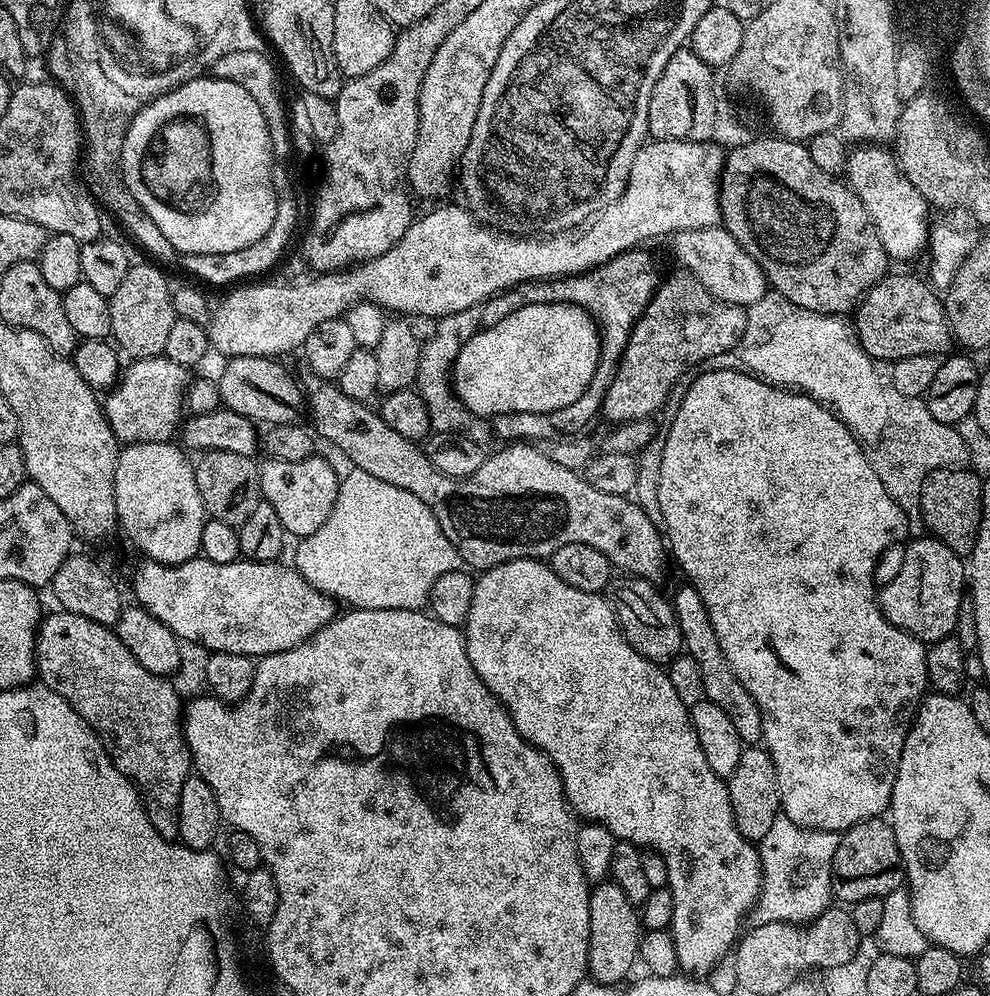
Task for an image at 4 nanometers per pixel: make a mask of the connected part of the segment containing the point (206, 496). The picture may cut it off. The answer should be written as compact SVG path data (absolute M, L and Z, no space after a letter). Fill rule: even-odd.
M231 450L205 452L195 461L196 485L202 494L205 513L226 526L239 529L254 514L254 506L262 503L260 495L260 464L246 454L234 454Z

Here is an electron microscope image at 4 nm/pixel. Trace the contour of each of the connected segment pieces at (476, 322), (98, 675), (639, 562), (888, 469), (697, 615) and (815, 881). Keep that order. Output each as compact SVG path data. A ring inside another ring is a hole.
M476 304L473 308L458 310L449 316L441 316L435 321L432 333L420 345L420 357L418 358L418 374L414 385L415 391L426 402L426 410L430 414L432 432L442 434L458 434L462 438L470 438L470 442L478 442L485 450L491 449L496 436L492 433L491 419L474 414L464 406L455 392L452 391L452 364L458 358L462 346L474 338L474 334L482 328L485 305Z
M55 610L43 617L36 634L36 670L39 683L54 690L63 700L70 702L76 713L96 732L96 737L108 752L108 757L120 773L136 785L148 809L150 826L162 834L164 840L175 841L179 837L178 806L182 802L182 786L193 775L192 755L184 737L182 700L176 693L173 681L166 676L150 674L141 666L138 658L122 646L115 631L107 624L90 622L82 614L70 614Z
M313 374L306 376L302 380L302 391L310 416L312 412L311 427L315 435L321 441L329 440L349 460L347 463L351 467L366 470L366 474L374 474L374 478L382 478L382 482L390 482L390 486L410 490L410 494L414 494L414 498L423 502L434 514L434 518L438 518L442 534L450 538L454 550L458 550L461 561L465 565L469 564L469 569L487 570L498 566L503 560L550 558L554 550L558 550L558 546L581 544L594 546L594 550L606 554L613 569L621 573L640 576L643 580L653 582L659 581L659 576L663 574L664 556L666 560L665 537L657 521L652 521L627 495L604 493L577 469L550 462L546 454L538 454L536 447L528 442L512 444L501 452L493 451L482 462L482 466L474 470L474 474L447 476L432 465L419 443L402 438L402 434L390 430L390 426L386 426L375 407L363 400L350 398L350 394L342 394L339 383Z
M769 294L747 305L740 341L730 350L698 362L695 371L744 372L789 390L793 386L808 386L809 398L833 412L854 434L862 454L866 454L866 462L874 466L874 474L882 478L890 498L905 512L909 537L925 535L920 513L922 482L935 468L967 465L968 444L959 432L961 429L938 422L921 397L898 394L889 381L879 383L877 363L861 350L855 333L844 322L837 316L806 310L786 298ZM822 340L824 352L828 344L828 356L820 354L822 348L818 344Z
M687 582L681 584L681 588L676 593L671 593L670 603L684 639L683 647L687 655L692 656L694 662L698 664L702 674L702 683L705 686L704 699L714 702L714 706L720 707L730 717L738 738L742 738L746 746L759 745L764 739L762 710L758 710L758 702L750 698L750 690L746 690L746 686L738 682L738 674L730 670L730 662L726 662L726 654L722 654L722 646L718 646L718 634L714 634L714 626L710 626L710 614L706 614L706 602L698 598L698 590L694 590L691 584Z
M782 814L774 818L766 838L758 842L762 882L760 896L750 913L751 923L807 926L818 919L834 900L832 863L840 837L838 832L803 828Z

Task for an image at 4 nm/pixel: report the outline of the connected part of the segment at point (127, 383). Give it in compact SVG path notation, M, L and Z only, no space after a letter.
M165 356L133 359L129 364L132 365L129 368L127 365L121 371L120 379L102 400L104 416L110 422L110 430L114 430L116 439L124 446L146 442L167 444L173 439L175 432L177 435L182 424L180 411L183 413L186 408L189 369L178 366L178 362L170 362L170 358Z

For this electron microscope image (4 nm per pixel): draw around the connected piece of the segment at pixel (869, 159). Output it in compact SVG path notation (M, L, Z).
M856 146L849 151L846 183L853 194L866 206L866 214L876 228L878 238L893 261L910 260L927 247L930 235L930 205L914 190L900 169L900 161L887 147Z

